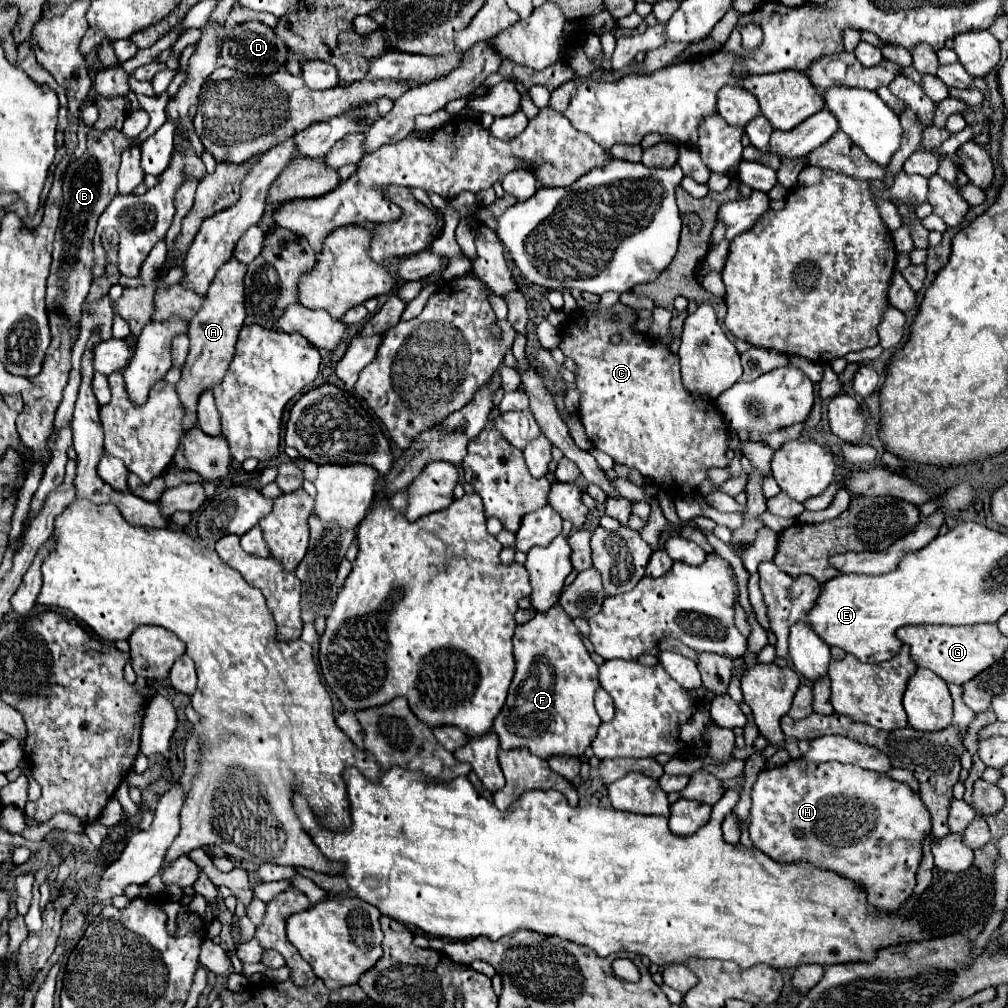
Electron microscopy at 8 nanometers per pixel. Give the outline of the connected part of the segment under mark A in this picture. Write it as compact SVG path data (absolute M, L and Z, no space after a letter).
M230 258L212 280L206 294L206 302L202 304L198 314L190 320L190 332L188 332L190 352L182 370L182 378L176 384L178 396L186 408L186 418L184 418L186 430L194 426L198 396L204 390L214 388L216 384L222 382L222 376L226 374L234 358L234 346L236 346L238 332L244 326L244 316L246 316L244 314L244 274L246 274L246 266L240 264L236 258Z

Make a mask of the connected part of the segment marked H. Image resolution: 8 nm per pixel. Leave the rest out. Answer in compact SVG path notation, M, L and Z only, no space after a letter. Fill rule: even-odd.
M790 760L772 770L762 770L752 786L750 808L750 840L758 850L780 864L808 862L814 868L830 870L846 880L856 882L878 914L894 914L912 896L916 870L922 860L922 838L930 832L930 814L920 796L906 784L856 766L824 762L808 764Z

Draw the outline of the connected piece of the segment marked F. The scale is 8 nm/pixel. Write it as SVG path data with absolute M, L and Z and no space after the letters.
M554 606L544 614L536 612L530 622L518 624L514 632L514 660L516 674L510 684L506 704L494 720L494 732L500 738L500 748L528 748L534 756L540 758L582 756L584 750L592 744L598 726L602 724L594 708L594 694L600 688L598 664L586 652L578 628L560 606Z

